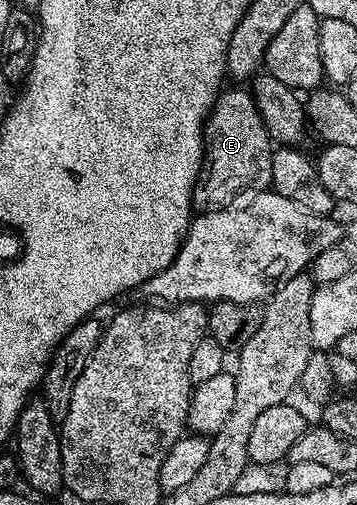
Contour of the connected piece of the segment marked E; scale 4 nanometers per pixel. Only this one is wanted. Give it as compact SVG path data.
M234 86L234 89L223 91L214 103L214 109L206 120L204 129L204 167L201 177L194 183L194 203L192 205L195 213L215 212L243 194L251 192L265 192L271 187L272 158L274 148L268 130L264 126L264 118L256 106L253 95L246 92L242 86Z

